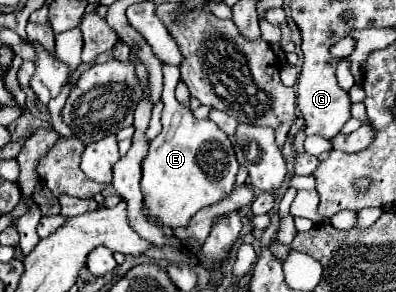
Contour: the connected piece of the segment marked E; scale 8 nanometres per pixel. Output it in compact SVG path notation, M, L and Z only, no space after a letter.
M163 80L163 130L149 142L145 160L141 162L143 178L141 192L143 200L163 226L187 226L189 218L203 206L219 202L227 196L235 184L235 174L239 170L237 156L225 132L213 124L213 120L197 120L189 106L183 106L175 98L175 86L179 80Z

